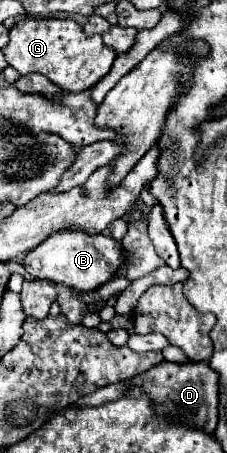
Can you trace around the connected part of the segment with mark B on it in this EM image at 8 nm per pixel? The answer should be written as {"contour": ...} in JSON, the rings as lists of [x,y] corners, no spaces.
{"contour":[[[56,231],[24,257],[24,269],[34,279],[50,279],[80,291],[94,291],[120,273],[126,261],[122,245],[108,235],[86,235],[84,231]]]}

